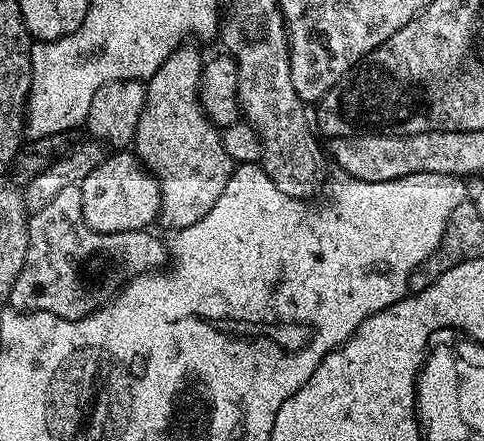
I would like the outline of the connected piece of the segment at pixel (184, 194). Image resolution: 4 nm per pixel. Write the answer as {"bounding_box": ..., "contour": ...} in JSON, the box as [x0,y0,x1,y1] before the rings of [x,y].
{"bounding_box":[132,45,236,232],"contour":[[[190,45],[177,46],[168,56],[168,60],[164,60],[164,64],[160,64],[157,72],[145,83],[146,99],[132,143],[133,153],[138,155],[142,165],[158,181],[162,197],[161,225],[171,226],[171,231],[174,232],[188,228],[188,224],[196,224],[196,220],[204,220],[204,216],[212,212],[212,204],[220,200],[220,192],[224,192],[224,184],[228,184],[236,165],[228,156],[228,152],[224,152],[219,129],[206,119],[202,103],[198,101],[204,54]]]}

